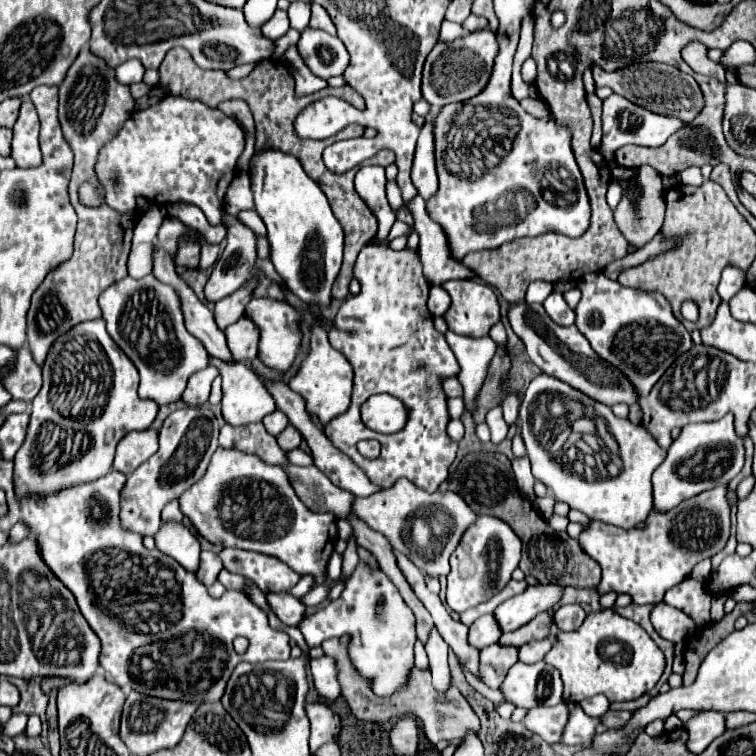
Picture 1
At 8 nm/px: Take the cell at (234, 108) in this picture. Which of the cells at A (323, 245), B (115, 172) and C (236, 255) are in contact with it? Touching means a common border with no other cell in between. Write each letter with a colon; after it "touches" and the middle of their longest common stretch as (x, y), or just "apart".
A: touches (250, 159)
B: touches (241, 129)
C: apart

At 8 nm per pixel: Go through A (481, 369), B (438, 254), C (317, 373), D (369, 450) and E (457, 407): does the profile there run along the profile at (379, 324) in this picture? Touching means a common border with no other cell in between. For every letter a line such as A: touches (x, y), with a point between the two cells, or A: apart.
A: touches (453, 354)
B: touches (422, 267)
C: touches (338, 349)
D: touches (363, 455)
E: touches (447, 409)

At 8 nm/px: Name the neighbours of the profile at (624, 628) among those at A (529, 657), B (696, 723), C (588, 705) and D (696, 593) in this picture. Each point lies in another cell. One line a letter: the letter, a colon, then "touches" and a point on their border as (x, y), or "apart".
A: touches (548, 651)
B: apart
C: touches (596, 695)
D: apart

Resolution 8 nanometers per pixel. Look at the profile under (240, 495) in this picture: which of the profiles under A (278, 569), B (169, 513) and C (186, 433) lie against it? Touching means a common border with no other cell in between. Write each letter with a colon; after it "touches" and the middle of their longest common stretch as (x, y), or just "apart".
A: touches (279, 559)
B: touches (180, 508)
C: touches (201, 476)

